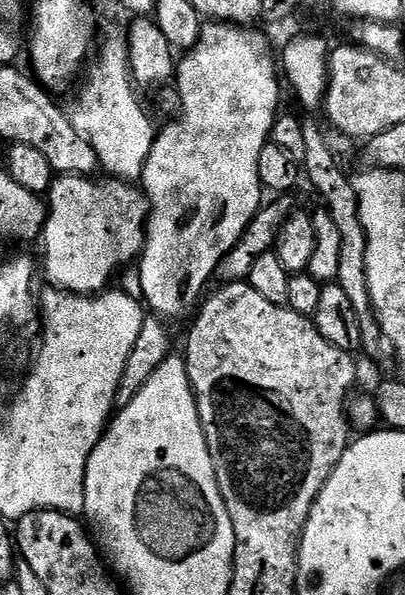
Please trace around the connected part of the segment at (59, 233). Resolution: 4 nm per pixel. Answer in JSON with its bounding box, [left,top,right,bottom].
[42,174,148,294]

